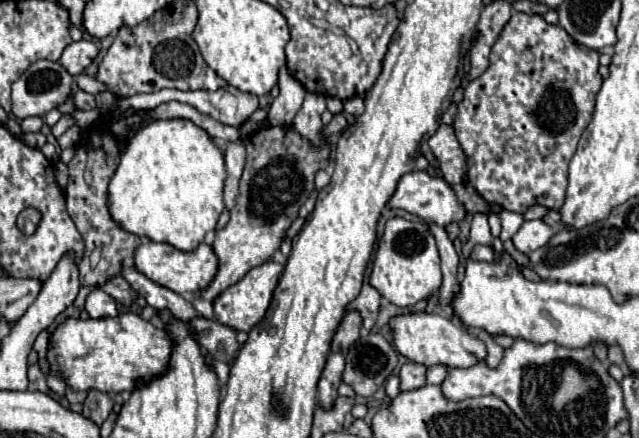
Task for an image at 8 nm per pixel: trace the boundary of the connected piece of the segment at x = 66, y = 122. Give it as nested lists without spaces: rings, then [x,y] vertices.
[[[63,114],[63,116],[61,116],[61,120],[51,128],[51,130],[53,130],[53,136],[55,136],[55,138],[59,138],[67,128],[71,128],[71,126],[73,126],[73,122],[75,122],[75,118],[73,118],[73,116]]]

